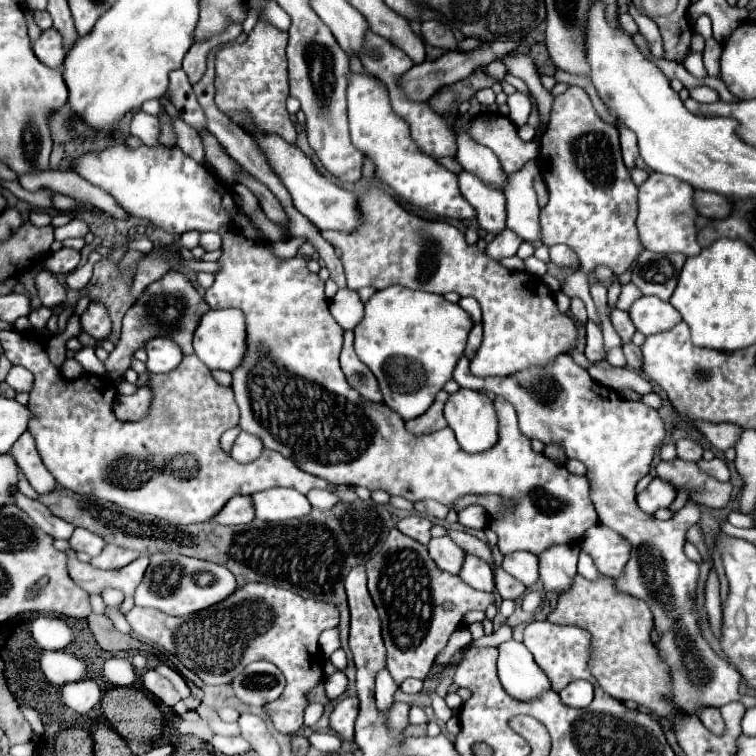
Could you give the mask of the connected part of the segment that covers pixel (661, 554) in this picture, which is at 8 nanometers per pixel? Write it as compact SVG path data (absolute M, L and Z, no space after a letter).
M568 353L558 355L546 365L534 365L514 375L490 379L470 375L468 359L462 357L454 369L454 379L460 387L502 395L514 405L520 429L528 439L540 439L544 445L560 445L568 459L578 459L588 467L590 499L600 523L632 543L632 557L624 575L616 579L616 587L632 597L644 599L652 609L662 641L660 659L670 665L672 691L678 707L694 713L698 707L722 707L724 703L740 701L742 677L710 649L700 633L698 615L694 615L698 565L684 555L684 541L688 527L700 519L700 507L688 501L672 519L658 521L642 513L636 505L634 487L650 473L654 451L666 437L658 411L640 401L620 399L618 391L594 381Z

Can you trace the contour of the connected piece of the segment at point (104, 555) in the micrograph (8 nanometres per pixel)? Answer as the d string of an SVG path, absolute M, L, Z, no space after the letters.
M106 545L104 551L98 557L94 557L90 563L96 569L122 569L128 563L132 563L136 557L138 557L136 551L128 551L116 545Z

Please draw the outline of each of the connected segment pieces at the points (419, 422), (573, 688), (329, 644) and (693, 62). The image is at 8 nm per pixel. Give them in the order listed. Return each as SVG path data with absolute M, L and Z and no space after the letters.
M440 391L436 395L436 401L432 403L432 407L416 417L416 419L410 419L406 421L406 429L412 431L412 433L430 433L430 431L438 431L438 429L444 429L446 427L446 419L444 419L444 403L450 395L446 391Z
M574 681L560 691L562 703L566 703L568 707L578 707L578 709L588 707L592 703L592 697L594 697L594 689L588 681Z
M338 627L334 629L326 629L322 635L320 635L318 644L324 657L328 657L334 649L340 647L340 633L338 633Z
M690 53L688 59L684 61L684 67L694 75L694 77L706 77L706 69L704 69L704 63L702 63L702 55L698 53Z

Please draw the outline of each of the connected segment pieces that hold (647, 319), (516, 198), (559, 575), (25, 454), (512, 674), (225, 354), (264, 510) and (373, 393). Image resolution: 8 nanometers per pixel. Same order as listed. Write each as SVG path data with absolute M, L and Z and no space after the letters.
M658 297L636 299L632 303L632 307L628 309L628 315L630 315L636 331L644 333L646 337L668 331L682 321L678 311L670 303L666 303Z
M528 161L522 171L508 177L506 185L506 225L512 229L522 241L538 243L540 241L540 221L538 221L538 201L532 189L534 175L540 173L536 161Z
M554 545L540 555L540 579L546 591L562 595L576 575L578 545Z
M28 431L14 443L14 447L10 449L10 455L16 459L18 467L22 469L22 473L38 493L44 495L46 491L52 491L56 487L56 479L50 475L50 471L42 463L40 453L34 445L34 439Z
M510 639L498 651L498 677L512 699L530 701L552 689L550 679L546 679L546 673L536 665L524 643Z
M218 309L202 315L196 331L194 331L194 353L208 369L234 371L242 363L242 355L246 353L246 323L244 313L240 309Z
M284 487L254 493L252 505L254 505L256 519L262 519L262 521L302 519L312 511L312 505L304 495Z
M344 331L344 349L340 355L340 365L342 365L342 371L348 379L348 383L364 399L374 401L374 403L382 403L382 393L378 389L376 377L370 373L370 369L366 365L360 363L360 359L354 353L354 333L352 331Z

